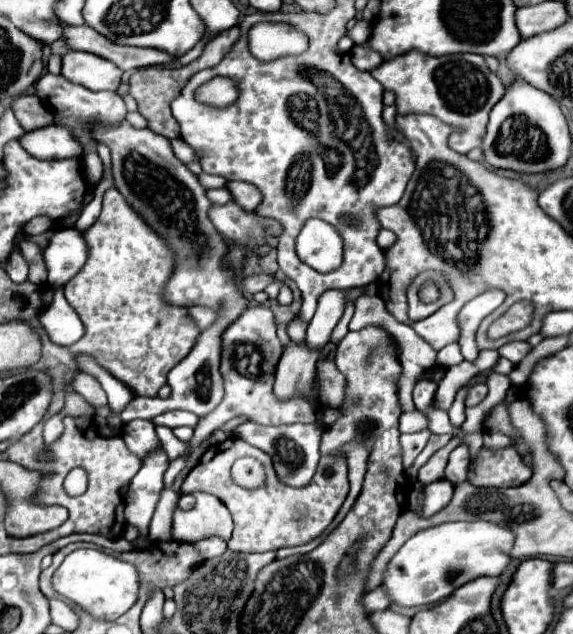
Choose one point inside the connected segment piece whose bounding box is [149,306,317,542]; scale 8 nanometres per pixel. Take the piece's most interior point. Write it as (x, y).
(251, 349)

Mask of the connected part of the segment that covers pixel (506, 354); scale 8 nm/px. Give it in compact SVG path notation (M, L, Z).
M507 342L503 348L499 348L499 356L511 360L513 364L521 362L521 358L531 350L531 346L527 342Z

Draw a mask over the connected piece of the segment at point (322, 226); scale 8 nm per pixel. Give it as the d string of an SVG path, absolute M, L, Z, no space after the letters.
M311 218L297 236L297 256L317 272L331 272L341 264L341 240L329 224Z

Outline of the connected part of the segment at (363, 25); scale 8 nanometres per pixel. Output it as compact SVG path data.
M361 20L361 22L357 22L349 32L347 32L347 36L355 42L355 44L365 44L367 42L367 38L369 38L369 30L371 30L371 24L367 22L367 20Z

